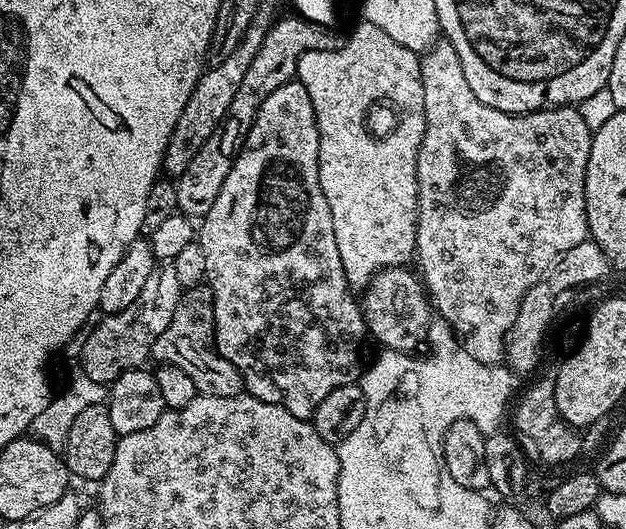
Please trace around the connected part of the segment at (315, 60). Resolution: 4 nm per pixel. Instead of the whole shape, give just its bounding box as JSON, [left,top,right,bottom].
[296,21,426,292]

